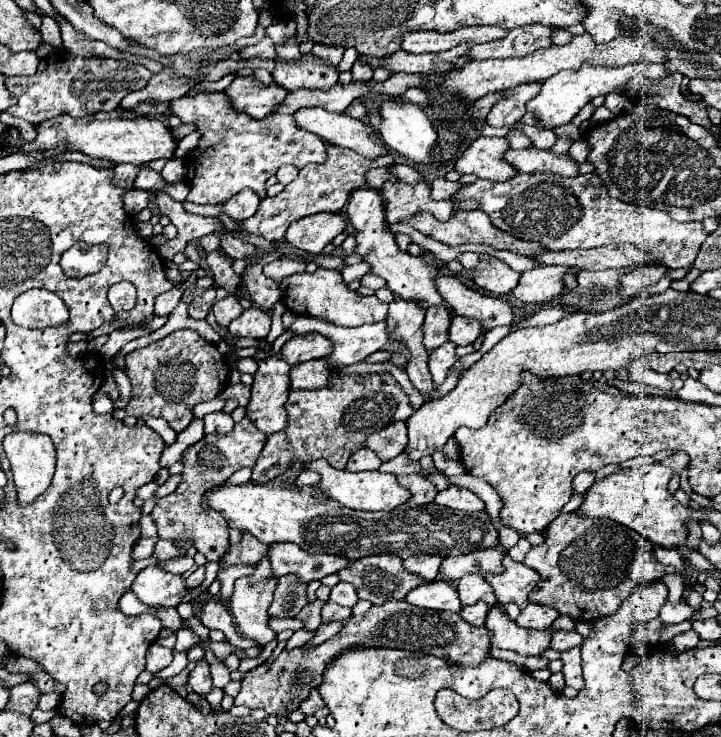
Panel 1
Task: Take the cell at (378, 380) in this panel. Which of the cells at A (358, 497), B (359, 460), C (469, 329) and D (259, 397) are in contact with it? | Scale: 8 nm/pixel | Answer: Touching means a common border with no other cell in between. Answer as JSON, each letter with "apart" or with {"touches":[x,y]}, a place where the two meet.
{"A":{"touches":[327,462]},"B":{"touches":[352,454]},"C":"apart","D":{"touches":[288,416]}}

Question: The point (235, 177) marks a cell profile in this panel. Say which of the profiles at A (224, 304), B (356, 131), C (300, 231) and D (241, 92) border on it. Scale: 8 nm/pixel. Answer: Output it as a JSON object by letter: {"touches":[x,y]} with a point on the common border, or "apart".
{"A":"apart","B":{"touches":[308,130]},"C":"apart","D":{"touches":[244,112]}}

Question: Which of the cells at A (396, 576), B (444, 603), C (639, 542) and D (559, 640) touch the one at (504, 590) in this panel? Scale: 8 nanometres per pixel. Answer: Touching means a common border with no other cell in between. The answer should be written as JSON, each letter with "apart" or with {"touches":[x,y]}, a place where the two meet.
{"A":"apart","B":"apart","C":{"touches":[536,582]},"D":"apart"}

